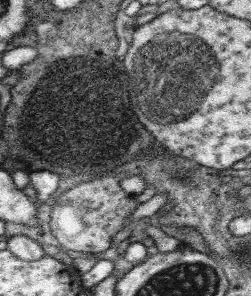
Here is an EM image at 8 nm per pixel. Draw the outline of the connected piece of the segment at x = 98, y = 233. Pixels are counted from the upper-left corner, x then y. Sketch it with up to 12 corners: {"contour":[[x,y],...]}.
{"contour":[[126,172],[56,198],[52,234],[63,248],[105,252],[140,204]]}

